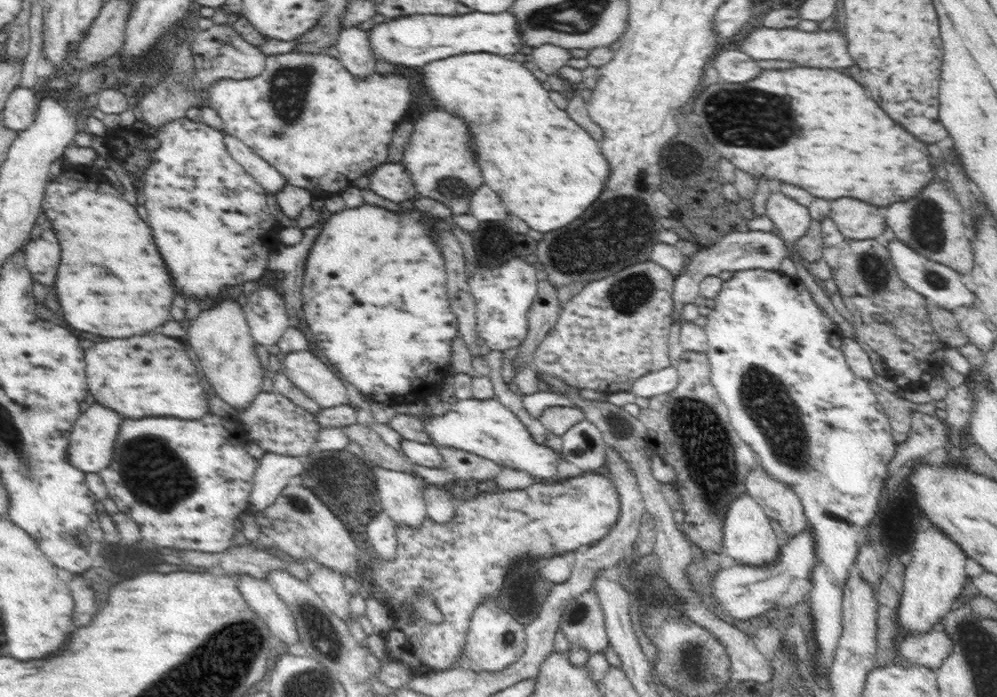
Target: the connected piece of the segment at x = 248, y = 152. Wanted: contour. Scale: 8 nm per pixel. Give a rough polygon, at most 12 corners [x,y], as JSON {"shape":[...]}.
{"shape":[[223,132],[237,163],[268,193],[285,178],[242,140]]}

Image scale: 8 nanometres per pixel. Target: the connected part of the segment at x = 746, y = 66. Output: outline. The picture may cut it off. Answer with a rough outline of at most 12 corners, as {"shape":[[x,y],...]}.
{"shape":[[722,48],[709,64],[720,82],[743,83],[762,69],[738,49]]}

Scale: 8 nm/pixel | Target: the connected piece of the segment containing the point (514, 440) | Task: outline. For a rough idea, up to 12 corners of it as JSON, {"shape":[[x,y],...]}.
{"shape":[[495,398],[427,418],[449,446],[545,480],[563,454],[535,442]]}

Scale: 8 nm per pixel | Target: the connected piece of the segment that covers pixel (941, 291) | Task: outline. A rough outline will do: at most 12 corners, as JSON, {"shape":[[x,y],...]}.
{"shape":[[896,238],[887,249],[899,277],[954,313],[974,304],[956,269]]}

